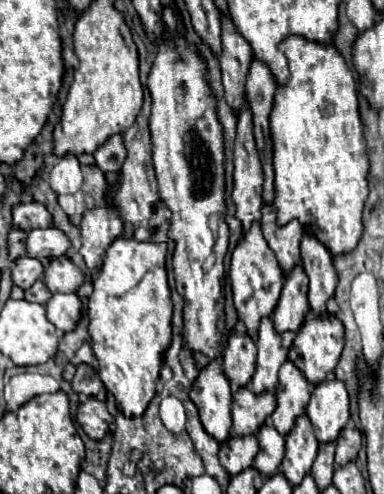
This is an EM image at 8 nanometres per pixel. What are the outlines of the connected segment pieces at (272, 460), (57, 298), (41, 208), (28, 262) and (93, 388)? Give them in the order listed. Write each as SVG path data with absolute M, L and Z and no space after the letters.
M263 425L257 433L257 441L259 441L259 453L253 467L261 475L271 477L279 471L281 459L285 457L285 439L275 431L275 427Z
M55 293L47 305L47 319L63 333L73 331L81 317L81 301L75 293Z
M37 201L19 203L13 207L13 225L23 231L31 231L37 227L51 227L51 215L43 203Z
M21 257L15 261L13 269L13 283L21 289L29 289L37 279L43 277L43 265L39 259Z
M83 363L83 365L77 365L77 373L71 381L71 387L77 395L91 397L91 395L97 395L103 389L103 383L101 383L97 371L91 365Z

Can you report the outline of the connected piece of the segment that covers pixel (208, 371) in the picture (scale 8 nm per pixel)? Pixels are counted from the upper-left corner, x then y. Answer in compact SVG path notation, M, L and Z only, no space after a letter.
M213 361L199 371L189 397L199 409L203 429L215 441L225 443L231 437L233 391L219 367L219 361Z

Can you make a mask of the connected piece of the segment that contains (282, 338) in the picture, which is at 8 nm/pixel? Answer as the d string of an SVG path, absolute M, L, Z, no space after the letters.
M269 317L261 319L259 333L257 333L257 371L249 383L249 389L255 395L261 393L275 393L277 389L277 373L279 367L287 361L289 347L295 339L295 333L287 331L277 335L273 331L273 321Z

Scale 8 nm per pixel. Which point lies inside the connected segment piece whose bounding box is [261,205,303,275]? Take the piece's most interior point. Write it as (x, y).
(285, 241)

